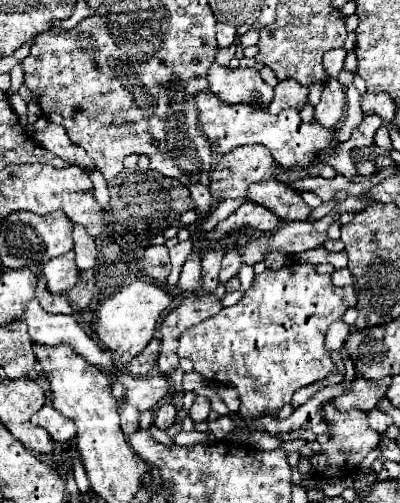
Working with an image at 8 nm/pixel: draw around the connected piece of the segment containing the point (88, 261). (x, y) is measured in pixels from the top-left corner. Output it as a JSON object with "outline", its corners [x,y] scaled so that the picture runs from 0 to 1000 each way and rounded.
{"outline":[[[185,449],[185,501],[195,537],[225,537],[240,525],[240,485],[235,473],[215,465],[205,449]]]}

